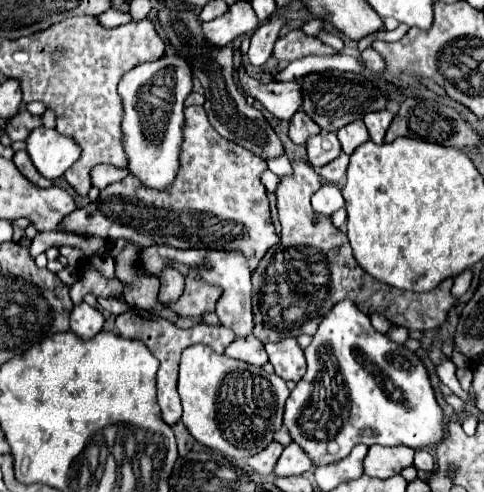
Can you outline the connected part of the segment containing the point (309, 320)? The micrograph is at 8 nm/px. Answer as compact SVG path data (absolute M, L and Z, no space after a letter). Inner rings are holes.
M301 158L291 160L293 174L281 176L277 186L277 212L281 222L281 242L265 254L257 272L253 272L253 334L263 342L281 340L281 336L315 334L317 322L331 310L339 300L353 300L361 312L379 312L391 324L407 330L429 330L439 328L449 310L457 304L451 296L453 278L443 280L431 292L405 292L377 282L367 274L355 260L351 244L343 232L339 232L329 216L317 214L311 206L311 196L323 186L315 170L301 170ZM311 296L319 296L319 310L311 308Z

